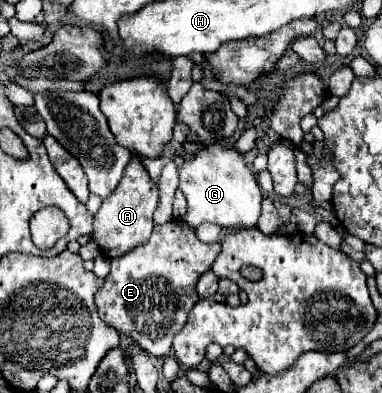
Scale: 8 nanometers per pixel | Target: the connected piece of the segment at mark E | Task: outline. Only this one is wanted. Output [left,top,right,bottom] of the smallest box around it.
[96,220,220,356]

